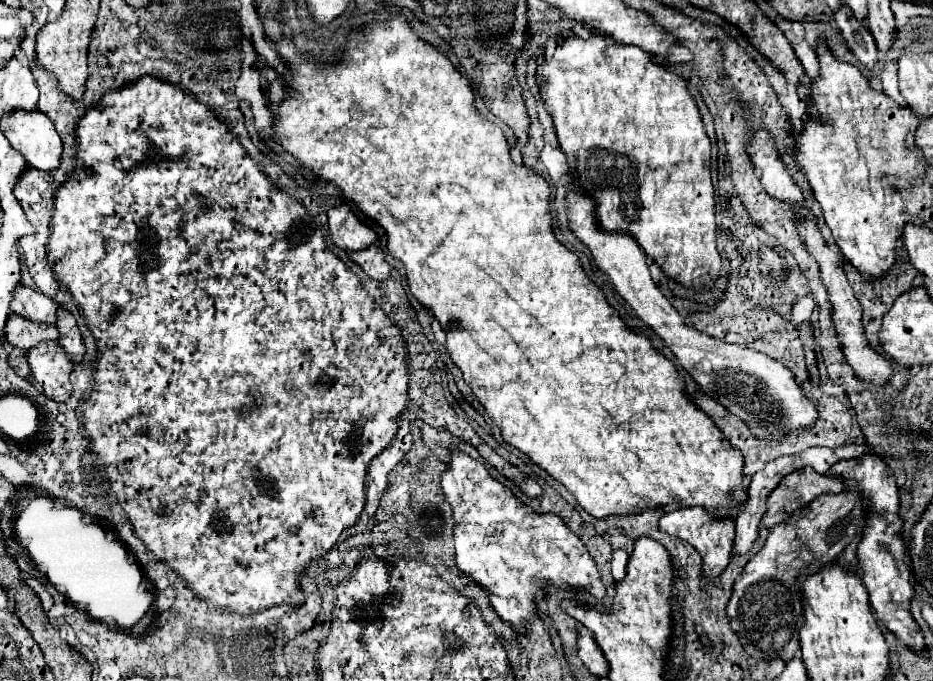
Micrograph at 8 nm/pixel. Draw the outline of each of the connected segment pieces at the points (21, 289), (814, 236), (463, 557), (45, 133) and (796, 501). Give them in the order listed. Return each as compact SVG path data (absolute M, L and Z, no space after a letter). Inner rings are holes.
M17 285L15 287L15 293L13 293L13 301L11 301L11 311L13 313L19 313L27 319L33 319L33 321L43 321L43 323L55 323L55 313L57 313L57 303L31 289L31 287L25 287L25 285Z
M803 211L801 217L803 217L803 223L799 225L799 233L801 233L801 237L803 237L803 243L807 245L807 249L811 251L811 255L817 259L817 263L819 263L819 267L821 267L821 281L823 281L823 285L825 285L827 291L829 291L829 301L833 303L833 321L835 321L837 335L839 335L839 339L841 339L841 345L843 345L847 363L853 367L855 375L863 377L865 381L881 383L881 385L887 383L893 369L891 369L891 365L887 363L887 359L885 359L883 355L877 355L877 353L869 347L869 343L867 343L867 339L865 339L865 335L863 335L861 305L859 305L859 301L855 299L855 295L853 295L853 291L851 291L851 285L847 283L847 277L845 277L843 269L841 269L841 255L835 253L835 251L831 251L831 249L827 247L825 239L821 237L821 233L819 233L819 229L817 229L817 225L815 225L815 217L813 217L813 215L809 215L807 211Z
M453 451L451 461L447 463L447 469L441 473L441 491L445 495L445 501L453 509L453 541L455 541L455 561L457 567L471 577L475 583L485 587L489 595L489 601L497 615L503 621L513 623L513 629L517 633L525 631L525 623L531 615L535 615L535 593L543 589L545 581L555 583L561 589L587 589L597 599L605 595L605 587L599 579L599 571L595 567L595 561L589 557L583 541L563 523L563 519L555 513L535 513L531 507L521 503L509 487L493 479L485 465L471 459L463 451Z
M17 109L11 113L11 117L3 117L3 135L11 147L27 159L31 167L41 171L59 167L63 149L61 139L45 113L39 113L37 109L23 113L23 109Z
M801 469L789 473L767 497L767 511L761 525L771 529L773 525L785 521L793 511L811 503L823 493L841 493L843 483L839 477L825 477L811 469Z

